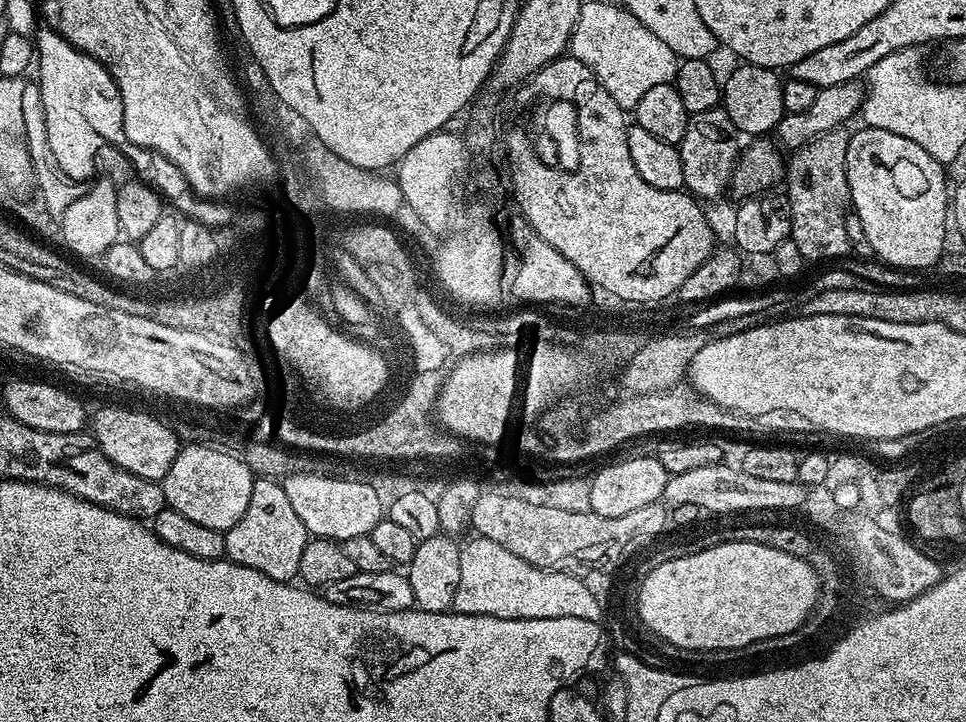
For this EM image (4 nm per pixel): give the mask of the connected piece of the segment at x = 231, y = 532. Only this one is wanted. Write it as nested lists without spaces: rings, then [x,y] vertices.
[[[260,478],[250,490],[246,514],[224,533],[224,555],[235,564],[266,574],[266,578],[292,582],[299,577],[302,550],[306,550],[309,539],[306,526],[302,526],[297,512],[286,499],[283,483],[276,478]]]

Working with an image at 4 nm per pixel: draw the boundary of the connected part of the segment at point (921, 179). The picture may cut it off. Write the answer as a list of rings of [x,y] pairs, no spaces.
[[[867,126],[861,132],[853,131],[848,138],[848,195],[851,211],[862,222],[877,261],[896,270],[906,268],[935,269],[944,252],[944,239],[950,232],[950,184],[944,181],[945,169],[918,142]]]

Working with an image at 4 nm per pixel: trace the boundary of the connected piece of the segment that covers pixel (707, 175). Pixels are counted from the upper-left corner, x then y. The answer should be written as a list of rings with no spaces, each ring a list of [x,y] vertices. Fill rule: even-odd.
[[[723,106],[689,115],[686,134],[678,147],[682,158],[684,188],[693,197],[704,202],[716,202],[721,199],[719,196],[726,192],[732,169],[736,167],[742,151],[742,144],[736,139],[738,139],[736,127],[734,122],[730,122],[730,114],[726,114]]]

